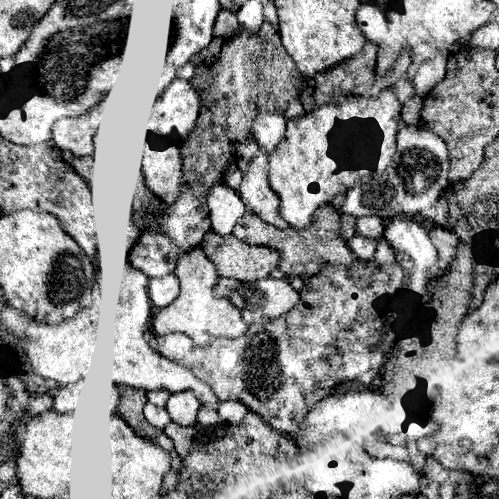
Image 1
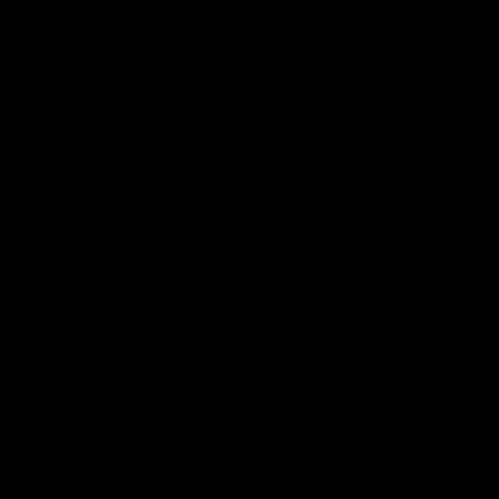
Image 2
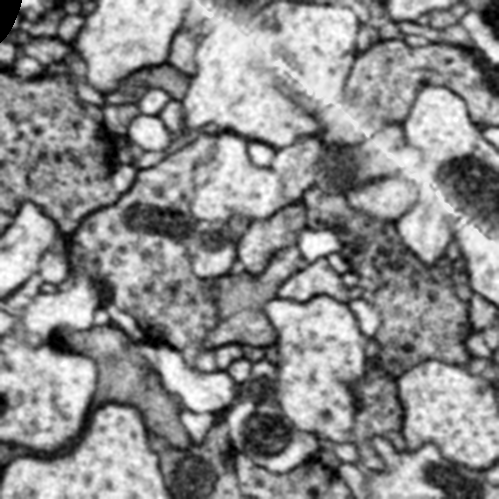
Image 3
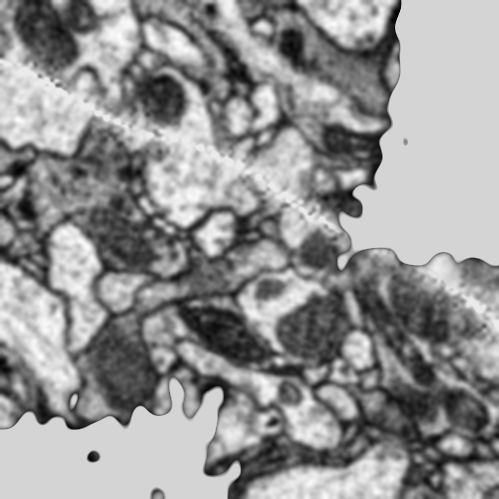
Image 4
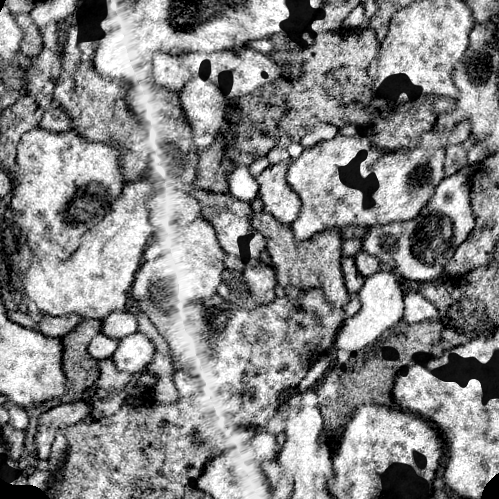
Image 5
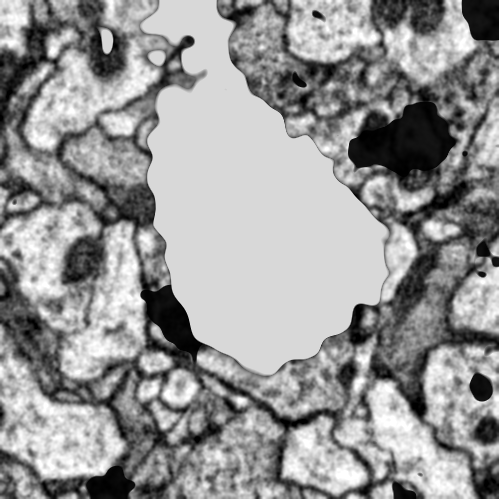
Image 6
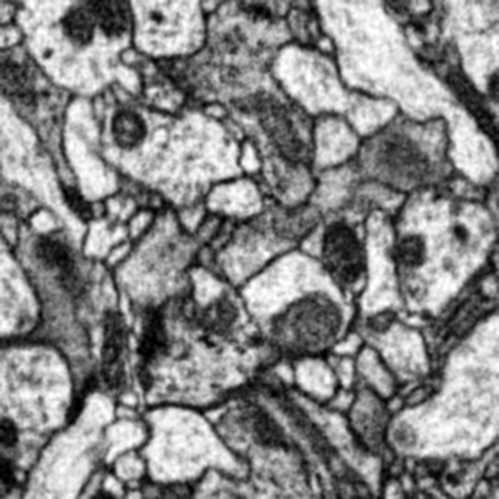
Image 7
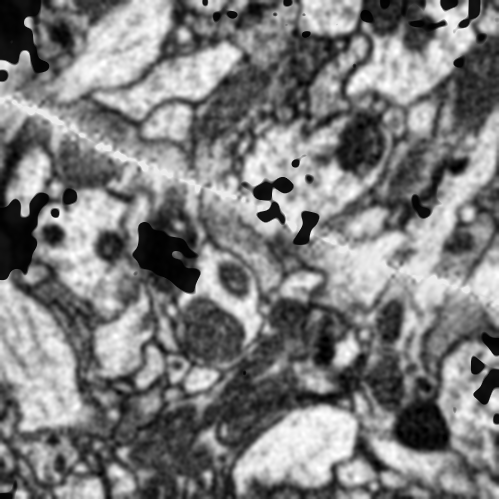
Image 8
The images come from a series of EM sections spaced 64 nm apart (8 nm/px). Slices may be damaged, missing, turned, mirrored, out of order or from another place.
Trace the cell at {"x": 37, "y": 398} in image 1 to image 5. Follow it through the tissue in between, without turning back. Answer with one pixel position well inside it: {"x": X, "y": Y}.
{"x": 16, "y": 317}

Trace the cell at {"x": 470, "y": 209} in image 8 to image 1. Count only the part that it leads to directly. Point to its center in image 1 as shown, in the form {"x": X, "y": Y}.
{"x": 446, "y": 244}

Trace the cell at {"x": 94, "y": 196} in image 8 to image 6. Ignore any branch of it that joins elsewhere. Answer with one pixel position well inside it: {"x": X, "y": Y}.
{"x": 54, "y": 252}

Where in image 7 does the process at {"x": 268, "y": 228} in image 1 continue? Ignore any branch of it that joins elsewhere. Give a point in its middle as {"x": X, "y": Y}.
{"x": 159, "y": 265}

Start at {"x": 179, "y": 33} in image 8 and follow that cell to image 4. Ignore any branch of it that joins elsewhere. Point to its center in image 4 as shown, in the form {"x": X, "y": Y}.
{"x": 41, "y": 273}

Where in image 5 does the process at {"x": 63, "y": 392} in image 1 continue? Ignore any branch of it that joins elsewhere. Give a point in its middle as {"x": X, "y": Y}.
{"x": 57, "y": 327}

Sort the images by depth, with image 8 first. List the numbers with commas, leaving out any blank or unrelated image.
8, 4, 7, 6, 5, 3, 1

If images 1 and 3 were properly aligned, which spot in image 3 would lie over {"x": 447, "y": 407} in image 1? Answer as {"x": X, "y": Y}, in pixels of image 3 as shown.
{"x": 51, "y": 353}

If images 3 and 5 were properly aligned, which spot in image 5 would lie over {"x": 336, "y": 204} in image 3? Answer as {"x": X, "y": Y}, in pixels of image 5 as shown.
{"x": 199, "y": 164}

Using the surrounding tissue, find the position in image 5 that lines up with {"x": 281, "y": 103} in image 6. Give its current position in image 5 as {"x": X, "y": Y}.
{"x": 342, "y": 122}

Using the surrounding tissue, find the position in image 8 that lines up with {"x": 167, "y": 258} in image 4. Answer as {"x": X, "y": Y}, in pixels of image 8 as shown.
{"x": 207, "y": 160}

